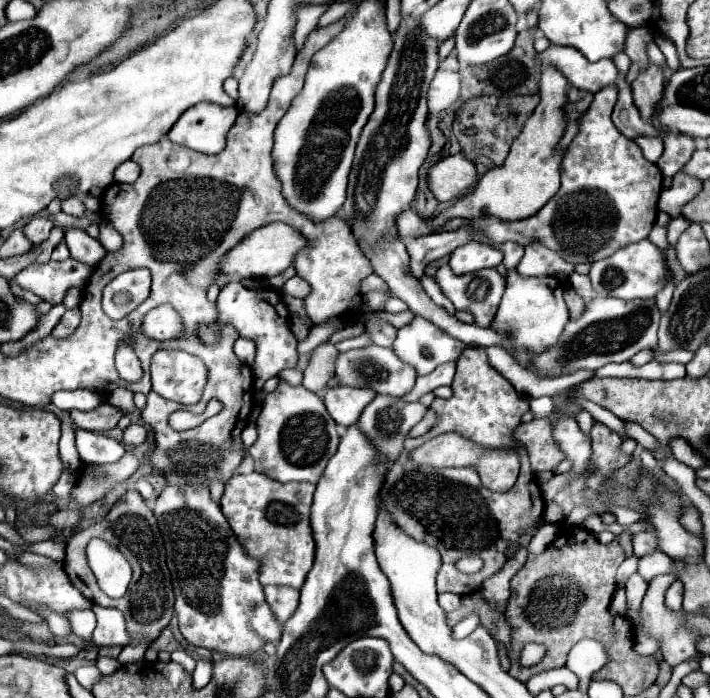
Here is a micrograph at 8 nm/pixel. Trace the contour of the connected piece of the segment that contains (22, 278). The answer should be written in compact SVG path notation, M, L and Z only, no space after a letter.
M66 259L66 261L48 261L40 267L30 265L26 273L18 273L10 281L20 285L22 289L32 291L42 301L58 305L64 301L64 295L68 289L86 287L92 273L94 273L94 267L74 259Z

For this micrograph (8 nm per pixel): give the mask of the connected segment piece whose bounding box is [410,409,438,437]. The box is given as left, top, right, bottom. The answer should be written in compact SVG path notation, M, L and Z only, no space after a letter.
M428 409L428 411L426 411L426 415L424 415L424 419L422 419L418 425L414 425L414 427L412 427L410 437L418 437L418 435L428 433L428 431L430 431L430 429L436 425L436 421L438 421L436 413L434 413L432 409Z

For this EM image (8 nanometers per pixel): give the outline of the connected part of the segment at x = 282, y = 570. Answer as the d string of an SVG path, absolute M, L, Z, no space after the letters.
M262 473L234 475L220 499L224 517L228 519L246 553L262 559L262 585L290 585L300 589L314 561L314 541L310 529L312 483L278 483Z

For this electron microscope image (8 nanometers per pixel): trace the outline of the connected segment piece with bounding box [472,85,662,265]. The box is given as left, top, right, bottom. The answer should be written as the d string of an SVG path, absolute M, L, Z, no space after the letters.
M606 87L598 91L586 109L578 117L578 133L568 145L564 157L562 157L562 185L558 193L532 217L524 221L496 221L496 219L472 219L472 225L482 229L488 239L494 243L504 241L516 241L520 245L538 241L546 245L548 249L556 251L564 261L576 265L576 263L596 263L600 259L610 257L620 247L626 247L630 243L642 241L648 237L652 225L656 223L656 203L658 195L662 191L662 171L644 159L640 147L636 141L624 137L612 123L610 115L616 103L616 87Z

